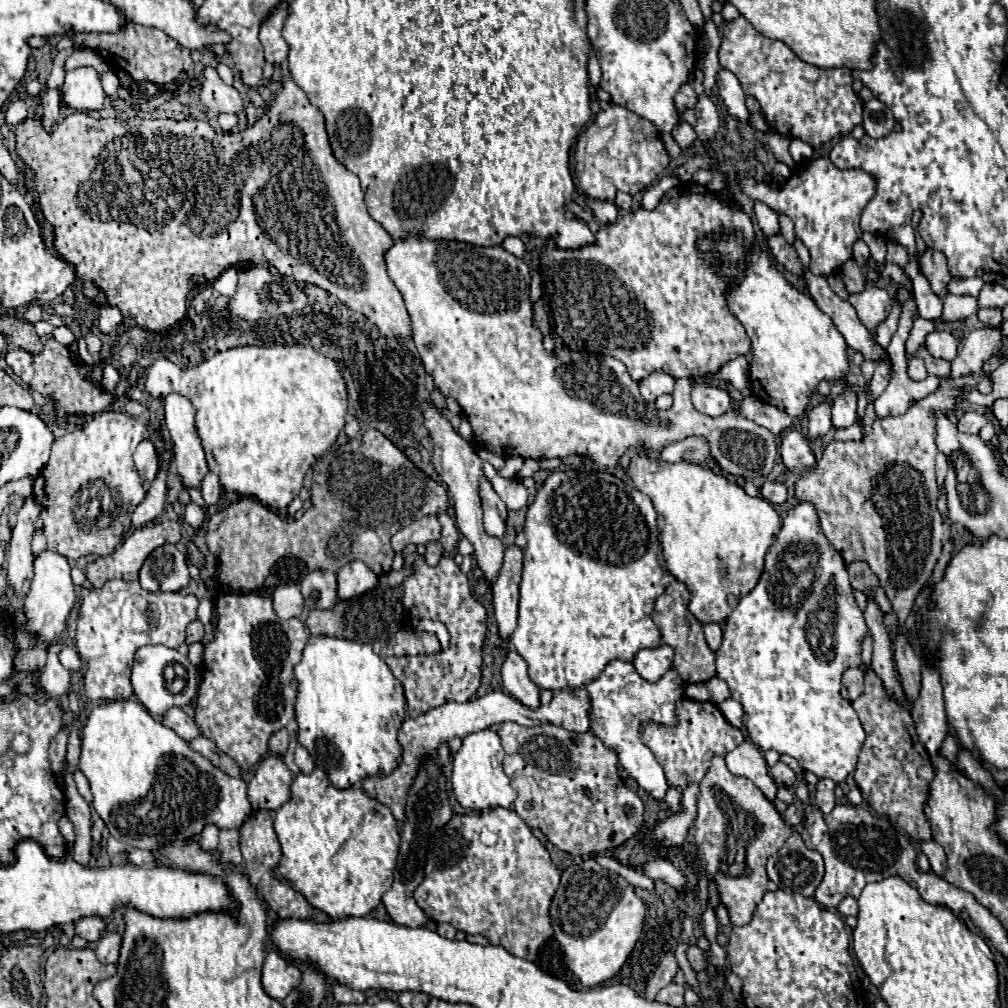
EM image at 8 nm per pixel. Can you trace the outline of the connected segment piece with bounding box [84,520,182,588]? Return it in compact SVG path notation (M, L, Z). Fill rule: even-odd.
M162 520L162 522L152 522L152 524L146 524L144 528L136 528L130 536L126 536L124 544L120 544L112 554L108 556L100 556L96 558L94 562L90 562L86 566L86 578L96 586L96 588L102 588L104 582L108 580L114 580L114 578L122 578L122 580L138 580L138 572L140 572L140 566L142 562L148 558L148 554L152 550L156 550L158 546L166 544L166 542L172 542L172 544L178 544L180 542L180 524L176 520Z

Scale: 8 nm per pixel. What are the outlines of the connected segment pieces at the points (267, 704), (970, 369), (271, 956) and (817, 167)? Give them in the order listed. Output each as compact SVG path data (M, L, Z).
M254 592L222 594L216 602L216 612L216 636L204 646L204 680L196 700L196 724L206 738L216 742L224 754L234 758L246 772L250 772L252 766L266 756L268 738L294 718L298 684L292 670L300 662L302 650L306 646L306 628L298 618L282 622L272 608L272 600Z
M978 328L968 334L956 360L950 362L950 378L962 378L968 374L982 372L984 364L1000 354L1004 344L1004 334L1000 328Z
M268 952L262 968L262 986L268 996L282 1002L300 982L300 968L280 952Z
M818 156L800 164L778 190L768 188L768 184L758 184L754 178L742 178L740 186L752 200L768 204L794 222L794 234L808 248L810 272L816 276L838 274L844 262L852 258L852 246L862 236L860 214L876 194L876 182L868 172L860 172L860 168L840 170L828 156Z

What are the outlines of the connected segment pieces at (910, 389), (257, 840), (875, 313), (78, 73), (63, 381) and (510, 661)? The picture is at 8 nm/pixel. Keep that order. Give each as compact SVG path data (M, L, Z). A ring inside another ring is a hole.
M908 298L904 304L902 304L902 316L900 316L900 322L898 322L898 330L896 330L896 334L892 336L892 340L890 340L890 344L888 344L888 356L890 356L890 360L892 360L892 364L894 364L894 372L892 372L892 378L890 378L890 384L888 384L888 388L874 400L874 410L876 410L876 418L884 418L884 416L900 416L900 414L904 414L908 408L910 408L910 402L912 402L912 398L914 400L922 400L924 396L928 396L928 394L932 394L932 392L936 392L938 388L940 388L940 378L938 376L928 376L926 380L922 380L922 382L914 382L914 380L910 380L908 378L908 374L906 374L906 358L904 358L904 344L906 344L906 340L908 340L908 334L910 334L910 330L912 330L912 324L914 324L914 318L918 316L918 310L916 310L916 302L914 302L914 298Z
M266 810L254 812L242 824L240 834L242 834L240 846L242 846L242 856L244 856L244 866L246 866L246 872L248 872L248 880L260 892L260 896L268 902L270 910L274 910L278 914L278 918L300 918L300 920L312 918L312 920L318 920L318 922L328 922L330 920L324 912L312 908L300 892L296 892L288 884L274 878L272 870L274 870L274 866L278 866L282 850L280 850L280 842L276 838L276 832L274 832L274 826L272 826L272 818L268 816Z
M870 260L868 262L868 278L870 278L870 282L866 284L866 290L860 292L860 294L852 294L848 298L848 302L856 308L860 322L870 332L874 332L876 326L886 320L886 316L890 312L890 306L892 306L892 300L890 300L888 292L876 286L878 272L874 270L874 266L876 266L876 262Z
M76 68L66 72L66 80L60 90L64 104L74 110L100 112L104 108L106 94L94 68Z
M50 338L46 342L46 346L44 346L44 350L40 354L30 354L30 352L24 352L24 350L10 350L6 354L6 362L14 370L14 374L22 382L26 382L32 390L40 390L42 394L52 396L52 400L56 402L56 414L58 416L96 414L96 412L102 412L112 402L112 394L102 392L102 388L90 384L88 380L84 380L76 372L76 368L72 366L68 348L58 344L54 338Z
M512 646L508 650L506 662L502 666L502 680L504 680L504 688L518 702L522 702L528 708L540 706L540 688L530 680L524 658Z

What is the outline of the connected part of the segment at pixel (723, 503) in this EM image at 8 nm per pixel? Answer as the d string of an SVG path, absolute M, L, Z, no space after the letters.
M638 454L626 474L654 504L664 562L668 572L690 588L690 612L704 624L728 618L740 598L758 584L766 550L782 524L780 514L764 498L752 498L736 482L686 460L672 464Z

